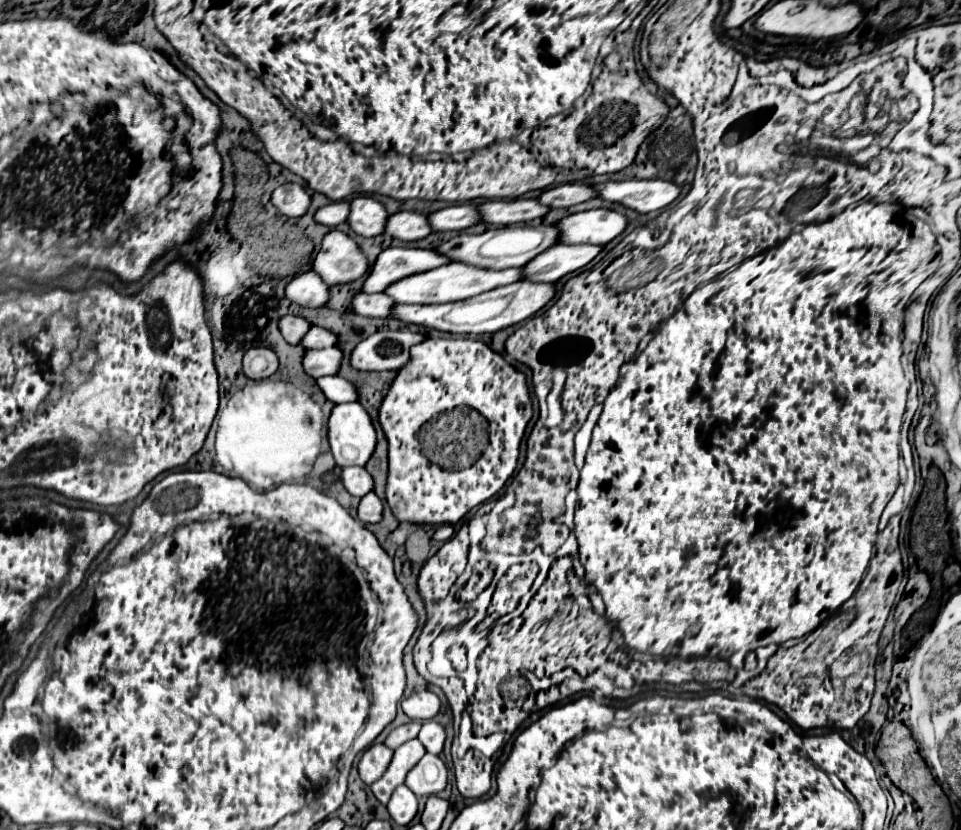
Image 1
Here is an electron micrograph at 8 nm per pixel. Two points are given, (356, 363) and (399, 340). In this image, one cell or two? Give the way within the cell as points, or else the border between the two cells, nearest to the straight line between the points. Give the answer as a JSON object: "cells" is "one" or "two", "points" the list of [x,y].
{"cells":"one","points":[[355,361],[370,343]]}

